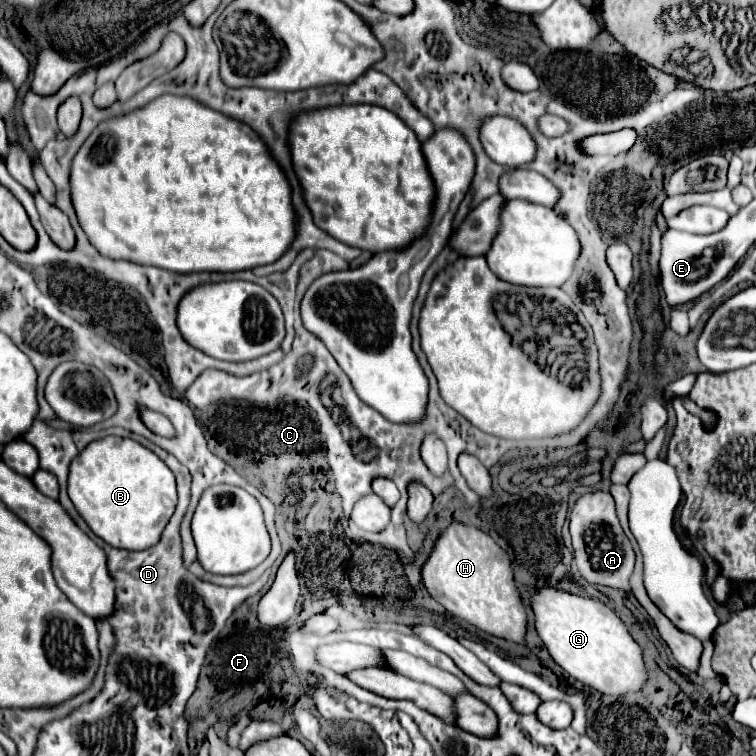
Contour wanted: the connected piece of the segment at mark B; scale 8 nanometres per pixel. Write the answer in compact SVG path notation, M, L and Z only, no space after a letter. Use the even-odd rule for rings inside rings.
M107 436L91 442L69 468L69 498L73 500L77 512L85 518L89 528L115 548L141 550L157 544L165 524L171 520L177 508L177 484L173 472L163 464L163 460L131 438Z

